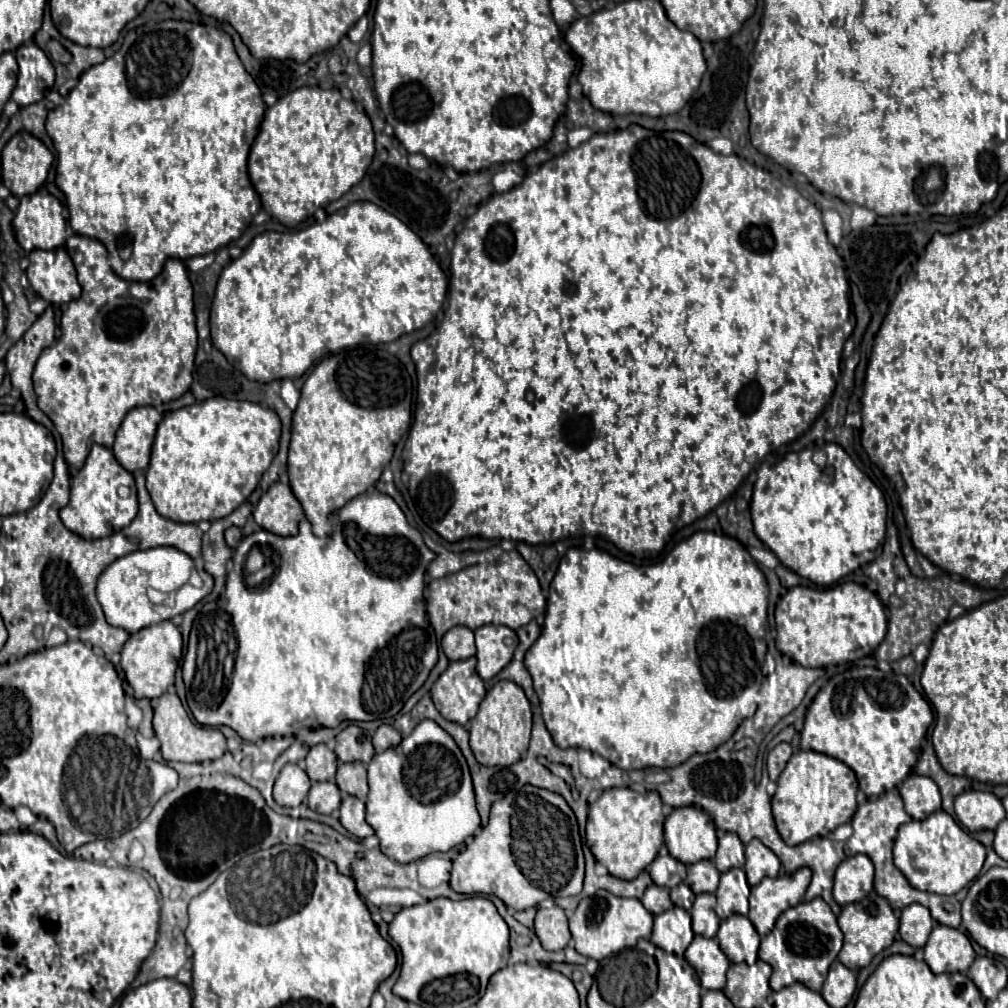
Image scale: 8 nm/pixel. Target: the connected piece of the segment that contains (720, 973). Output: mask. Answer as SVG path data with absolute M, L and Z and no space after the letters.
M695 935L685 951L685 961L695 969L703 989L721 991L725 987L725 973L731 965L727 955L719 949L715 939Z

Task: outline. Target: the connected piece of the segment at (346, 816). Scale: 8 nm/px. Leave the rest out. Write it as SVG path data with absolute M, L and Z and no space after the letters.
M343 795L339 821L351 835L355 835L359 839L373 835L373 827L367 825L367 821L365 821L365 803L359 801L357 797Z

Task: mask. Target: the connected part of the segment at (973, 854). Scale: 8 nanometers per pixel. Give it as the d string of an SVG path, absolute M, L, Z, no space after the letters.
M941 809L923 821L909 821L899 827L893 845L893 861L911 887L927 893L955 895L979 875L985 861L985 847Z

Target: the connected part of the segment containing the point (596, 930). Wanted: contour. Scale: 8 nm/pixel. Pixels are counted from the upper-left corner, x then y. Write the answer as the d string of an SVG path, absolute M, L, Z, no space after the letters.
M599 889L593 897L585 897L577 905L573 917L569 919L569 929L575 941L575 951L583 957L601 961L625 947L637 945L641 937L649 939L653 931L653 915L641 905L639 899L623 899Z

